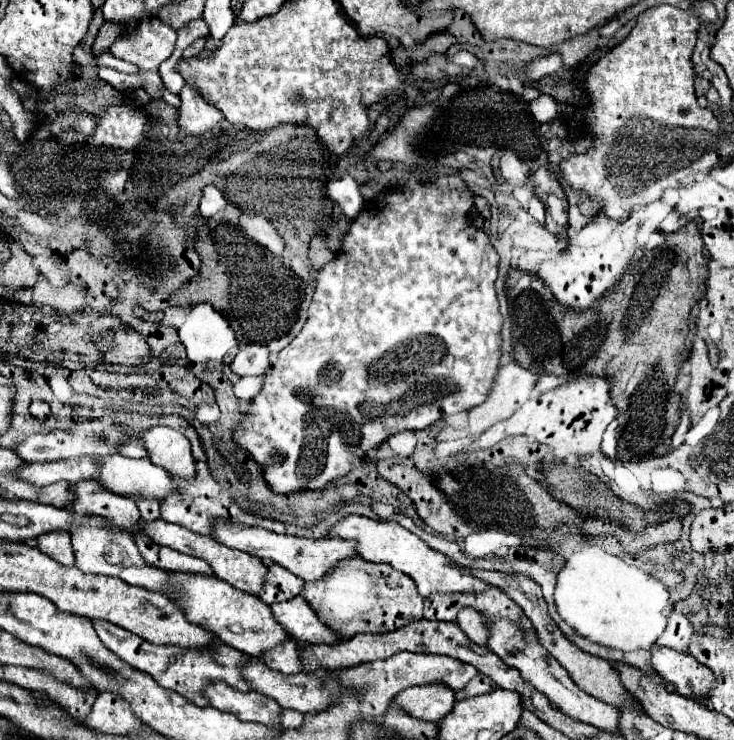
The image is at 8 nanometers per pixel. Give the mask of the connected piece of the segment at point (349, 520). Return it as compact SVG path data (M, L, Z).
M345 517L339 523L333 525L329 537L341 537L341 539L355 539L359 541L357 545L357 553L371 563L387 563L391 565L395 571L401 571L405 575L409 575L415 585L417 585L417 593L427 599L433 593L483 593L487 591L489 583L481 581L479 577L471 575L471 573L461 573L459 569L455 569L449 559L443 553L433 551L431 547L425 545L425 541L421 541L417 535L409 533L407 529L403 529L401 525L397 525L395 521L373 521L367 517Z

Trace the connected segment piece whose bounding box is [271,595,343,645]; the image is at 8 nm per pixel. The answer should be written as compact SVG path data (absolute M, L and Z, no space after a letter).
M297 595L289 601L271 605L271 611L273 611L273 617L297 641L307 641L313 645L317 645L317 643L333 645L337 641L343 641L343 637L339 633L335 633L333 629L329 629L327 625L323 625L317 619L315 611L309 607L309 603L301 595Z

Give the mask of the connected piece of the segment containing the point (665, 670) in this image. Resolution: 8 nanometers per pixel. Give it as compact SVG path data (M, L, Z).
M653 647L651 665L657 669L657 673L675 685L675 693L705 701L709 695L709 689L715 685L713 673L695 661L691 655L677 653L669 647Z

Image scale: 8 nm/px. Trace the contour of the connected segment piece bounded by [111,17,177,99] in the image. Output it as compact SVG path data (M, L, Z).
M153 17L153 19L143 19L135 29L133 33L129 35L121 35L113 45L111 45L111 53L123 61L129 61L129 63L135 63L139 65L141 73L147 77L147 83L149 83L149 89L145 89L149 93L151 99L161 99L159 91L157 91L157 85L159 85L159 63L165 61L167 57L171 57L173 49L175 49L175 43L177 43L177 29L173 29L167 21L159 19L159 17Z

